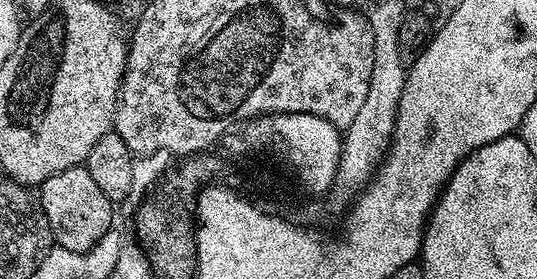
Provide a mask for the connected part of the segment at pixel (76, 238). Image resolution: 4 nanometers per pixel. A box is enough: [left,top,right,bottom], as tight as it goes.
[37,166,112,251]

